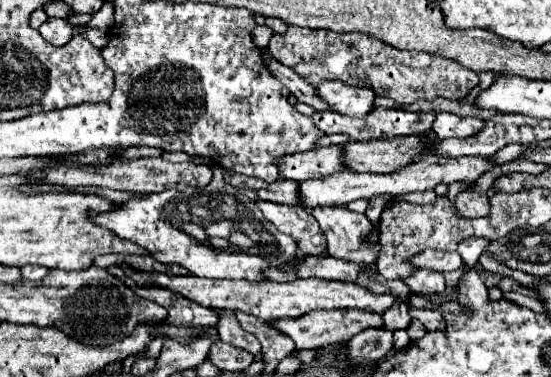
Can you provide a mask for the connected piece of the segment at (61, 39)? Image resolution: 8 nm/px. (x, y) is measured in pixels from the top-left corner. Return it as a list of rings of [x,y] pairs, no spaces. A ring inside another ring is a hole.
[[[49,17],[41,27],[39,33],[43,35],[45,41],[53,43],[53,45],[65,45],[69,43],[69,39],[73,37],[73,27],[65,21],[65,19],[57,19],[57,17]]]

